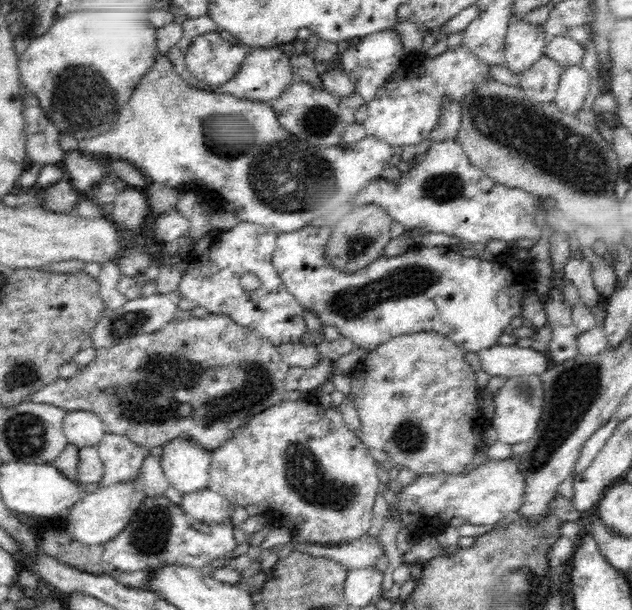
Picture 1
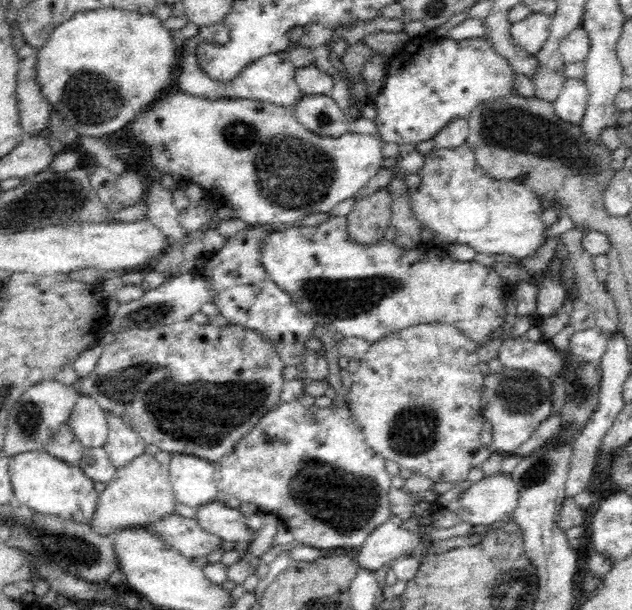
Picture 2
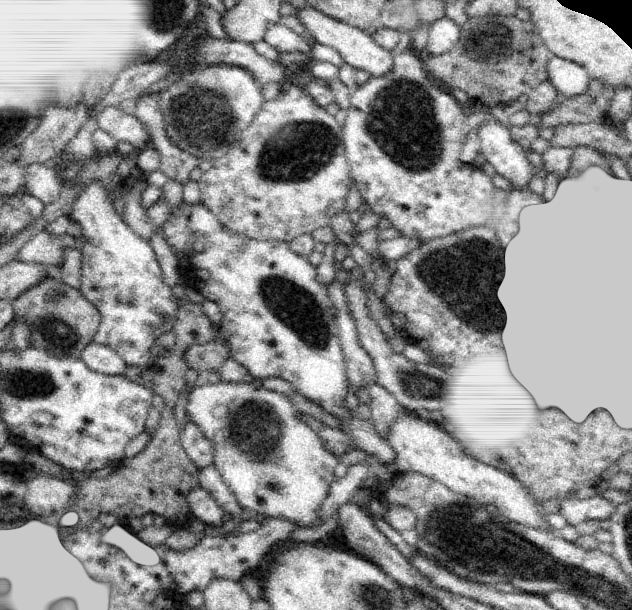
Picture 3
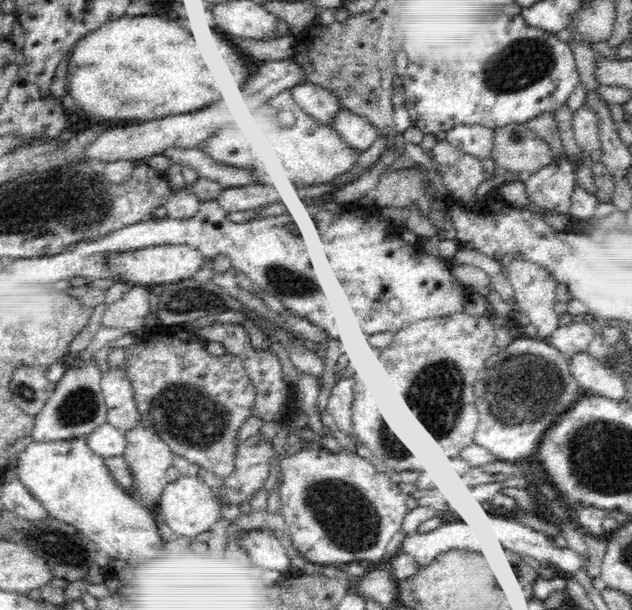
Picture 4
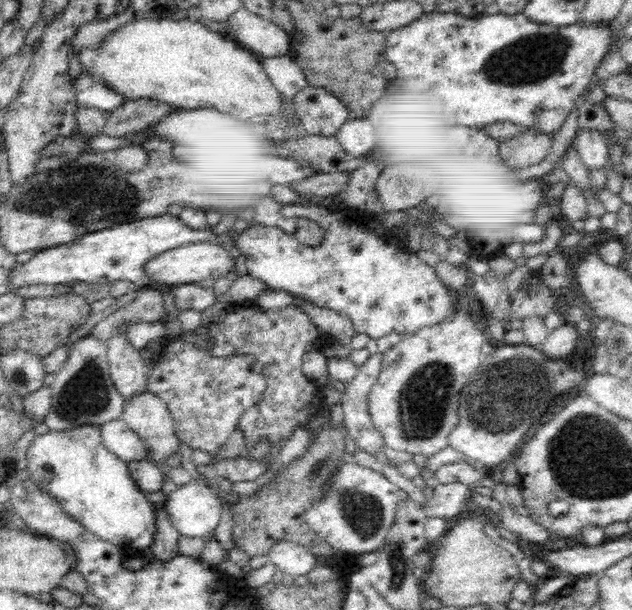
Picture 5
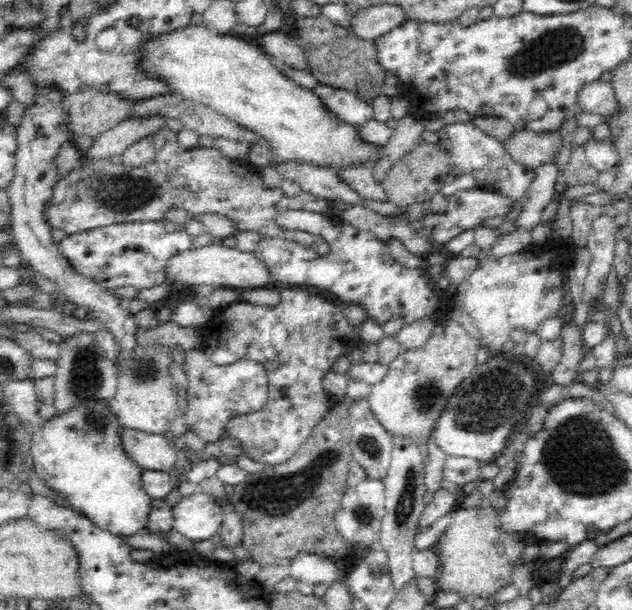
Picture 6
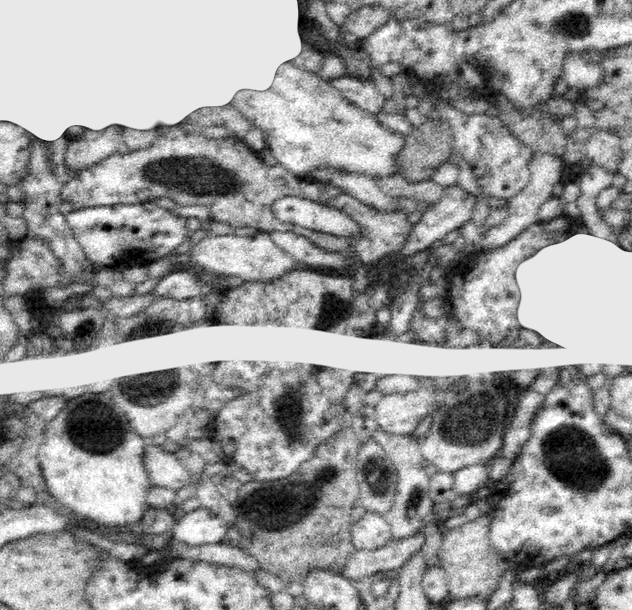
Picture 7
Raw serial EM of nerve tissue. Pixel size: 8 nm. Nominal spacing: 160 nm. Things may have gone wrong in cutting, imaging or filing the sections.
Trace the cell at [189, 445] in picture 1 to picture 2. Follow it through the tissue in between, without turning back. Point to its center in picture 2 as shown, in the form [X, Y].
[194, 481]

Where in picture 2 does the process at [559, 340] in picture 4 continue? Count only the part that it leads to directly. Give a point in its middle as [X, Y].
[591, 344]

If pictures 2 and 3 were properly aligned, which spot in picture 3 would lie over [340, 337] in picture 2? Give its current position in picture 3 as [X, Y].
[315, 265]

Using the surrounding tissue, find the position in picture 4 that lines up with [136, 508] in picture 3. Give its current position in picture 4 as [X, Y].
[358, 31]

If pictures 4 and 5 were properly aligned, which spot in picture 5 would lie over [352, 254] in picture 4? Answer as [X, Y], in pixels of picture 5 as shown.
[346, 257]

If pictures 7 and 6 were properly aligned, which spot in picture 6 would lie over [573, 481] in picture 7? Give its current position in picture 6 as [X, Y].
[573, 475]

